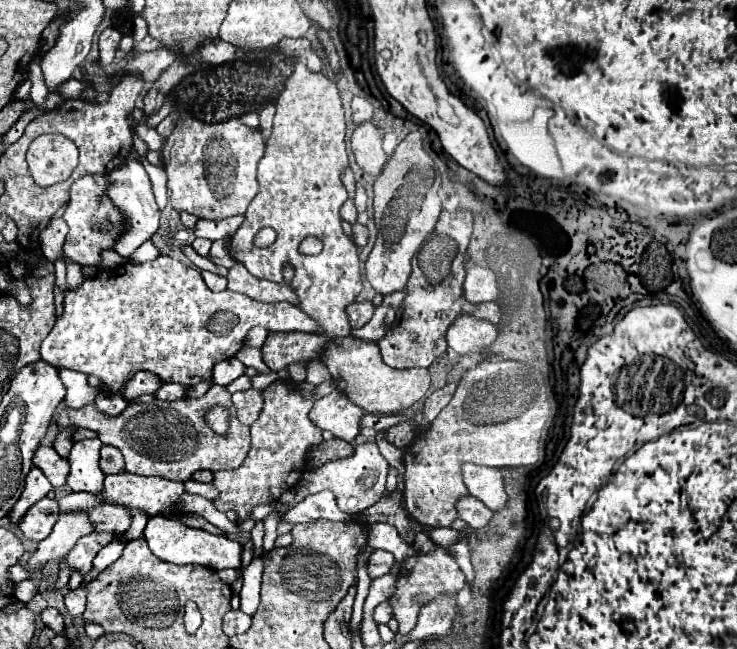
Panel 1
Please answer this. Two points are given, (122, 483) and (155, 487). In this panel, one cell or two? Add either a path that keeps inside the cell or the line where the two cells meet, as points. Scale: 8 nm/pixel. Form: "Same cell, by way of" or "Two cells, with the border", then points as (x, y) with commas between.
Same cell, by way of (123, 484)

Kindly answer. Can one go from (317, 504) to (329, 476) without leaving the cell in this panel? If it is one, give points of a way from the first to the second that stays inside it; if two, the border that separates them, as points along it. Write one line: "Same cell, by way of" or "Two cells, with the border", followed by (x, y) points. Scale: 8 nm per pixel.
Two cells, with the border (303, 497), (318, 494), (323, 490), (331, 490), (331, 492), (333, 492), (333, 494), (335, 495), (339, 508), (343, 512), (346, 512), (350, 517)

